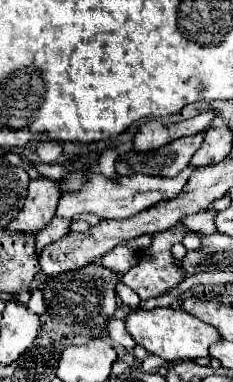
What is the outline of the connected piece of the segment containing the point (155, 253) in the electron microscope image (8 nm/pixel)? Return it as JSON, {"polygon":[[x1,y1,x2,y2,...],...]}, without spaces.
{"polygon":[[174,225,164,233,154,233,152,245,138,255,138,265,122,275,122,283,134,289,142,301,158,297,178,285,184,275,176,267,176,261,170,253,174,243,180,243,188,233,184,225]]}

